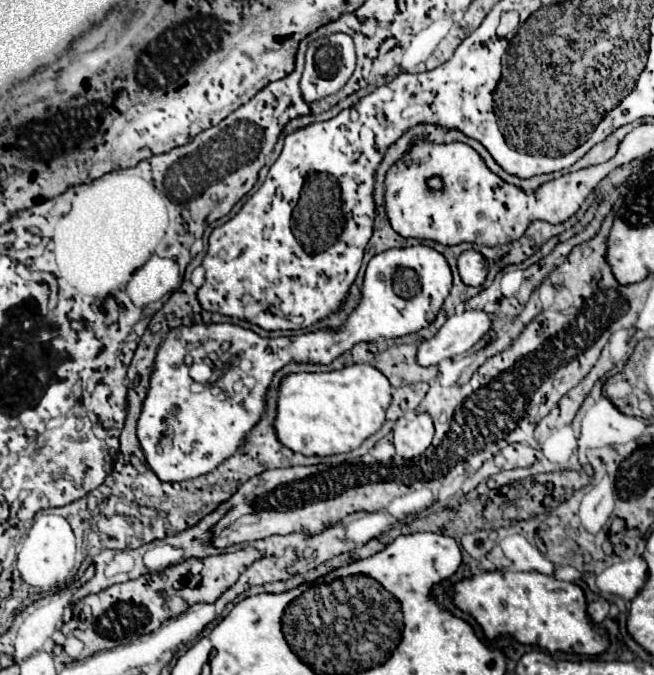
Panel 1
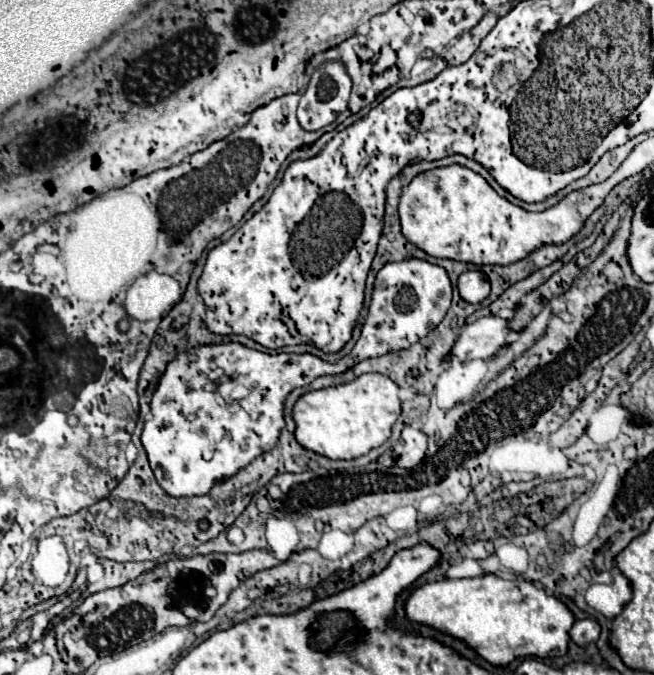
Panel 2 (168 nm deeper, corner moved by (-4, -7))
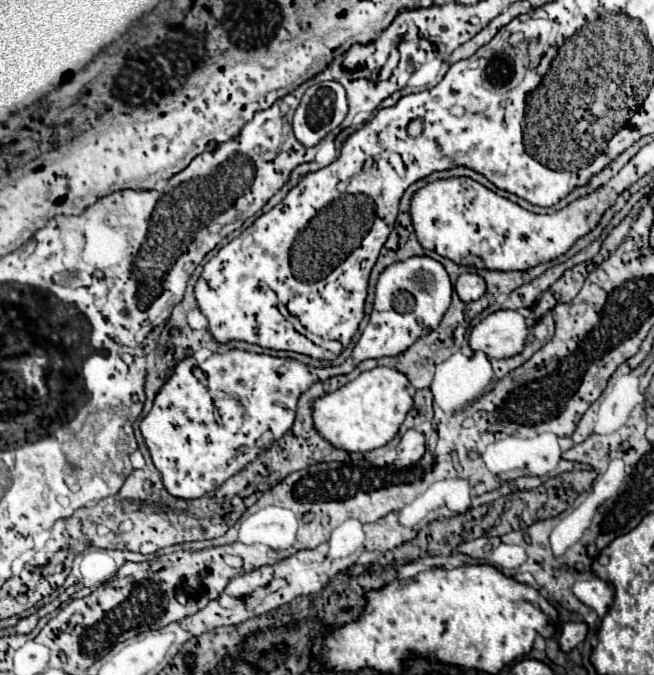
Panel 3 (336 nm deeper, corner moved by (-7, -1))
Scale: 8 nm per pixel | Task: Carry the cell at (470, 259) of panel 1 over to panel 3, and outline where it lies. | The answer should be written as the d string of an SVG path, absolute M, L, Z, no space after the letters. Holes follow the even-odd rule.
M464 273L458 277L456 285L454 285L458 297L468 303L468 301L476 301L486 293L486 283L482 281L482 277L478 277L476 273Z

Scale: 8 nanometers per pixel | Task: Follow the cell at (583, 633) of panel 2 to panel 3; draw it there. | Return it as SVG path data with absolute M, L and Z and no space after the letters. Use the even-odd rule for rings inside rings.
M564 623L562 625L562 633L558 637L558 645L564 653L568 653L570 649L574 649L578 643L584 641L586 637L586 623Z

